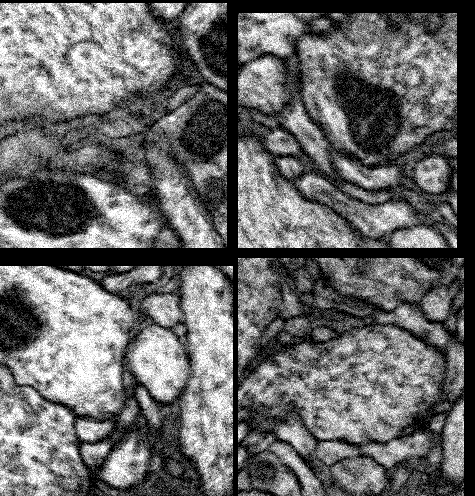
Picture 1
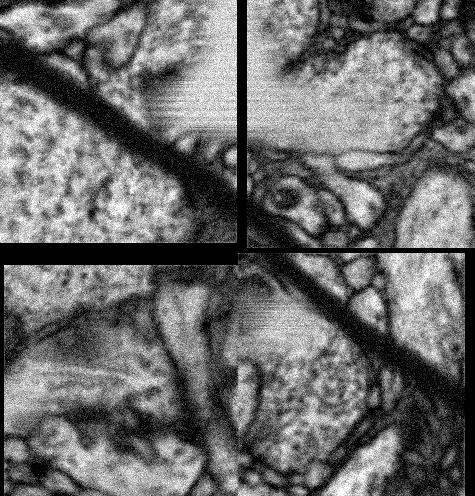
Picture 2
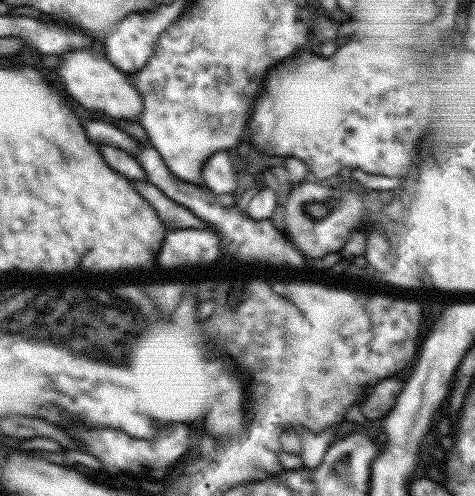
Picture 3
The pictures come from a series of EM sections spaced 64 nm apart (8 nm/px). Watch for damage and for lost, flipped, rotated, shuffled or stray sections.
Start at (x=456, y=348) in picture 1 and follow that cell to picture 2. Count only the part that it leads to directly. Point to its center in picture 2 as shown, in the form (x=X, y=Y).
(x=469, y=92)

